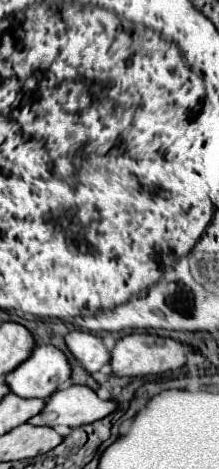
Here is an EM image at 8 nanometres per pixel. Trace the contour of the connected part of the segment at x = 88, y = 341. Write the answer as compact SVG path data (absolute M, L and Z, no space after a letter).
M71 331L67 337L67 347L83 363L89 373L105 371L111 363L111 349L103 343L101 337L87 331Z

